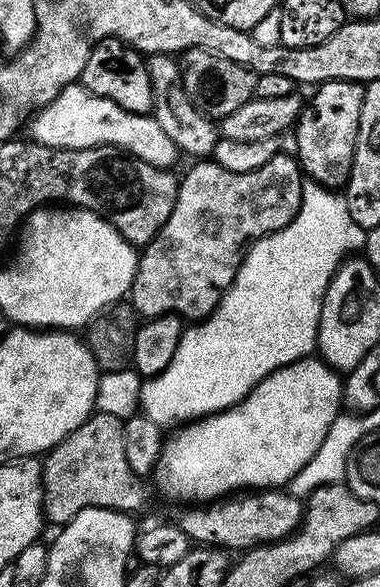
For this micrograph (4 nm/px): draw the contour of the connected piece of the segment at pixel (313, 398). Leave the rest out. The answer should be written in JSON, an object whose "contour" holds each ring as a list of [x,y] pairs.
{"contour":[[[306,357],[296,359],[291,365],[283,365],[279,369],[275,369],[275,373],[271,373],[263,381],[259,381],[259,385],[255,385],[255,389],[251,389],[251,393],[247,398],[242,399],[234,407],[230,407],[227,411],[219,411],[216,415],[206,415],[203,419],[186,422],[173,436],[166,438],[161,444],[161,456],[156,467],[153,468],[151,476],[152,482],[157,482],[159,490],[163,491],[169,497],[177,497],[187,501],[186,503],[206,503],[224,499],[234,493],[244,492],[246,489],[281,489],[288,485],[295,477],[295,473],[299,473],[299,469],[303,469],[303,465],[307,465],[307,461],[311,461],[311,457],[315,457],[315,453],[319,453],[319,445],[323,445],[323,437],[327,437],[327,433],[331,429],[331,425],[337,420],[337,416],[343,407],[343,379],[338,372],[334,371],[324,359],[320,357]]]}

